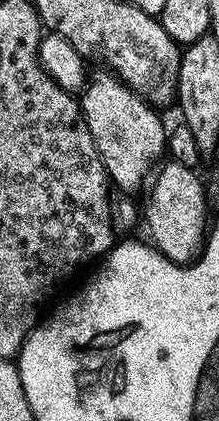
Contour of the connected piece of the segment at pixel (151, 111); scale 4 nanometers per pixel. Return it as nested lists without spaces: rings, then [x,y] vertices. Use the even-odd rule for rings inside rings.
[[[101,70],[89,77],[80,92],[82,117],[86,120],[88,130],[96,142],[96,150],[100,154],[102,164],[106,167],[107,177],[115,189],[122,192],[134,192],[142,183],[145,185],[146,171],[153,169],[168,152],[168,128],[162,125],[155,109],[137,95],[124,81],[109,70]]]

